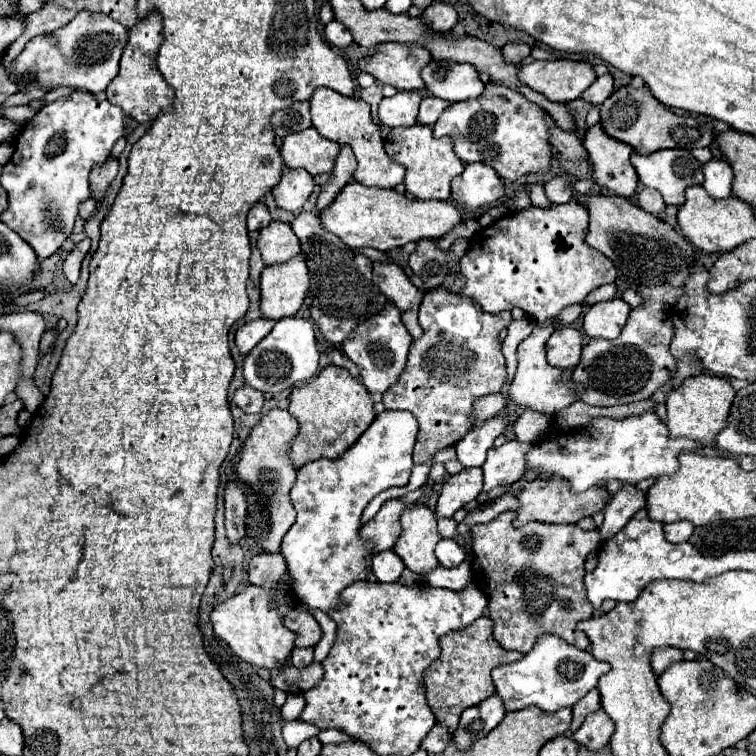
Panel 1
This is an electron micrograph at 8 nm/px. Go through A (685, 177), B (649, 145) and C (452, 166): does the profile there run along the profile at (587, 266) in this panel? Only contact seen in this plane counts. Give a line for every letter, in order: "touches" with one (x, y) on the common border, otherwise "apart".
A: apart
B: apart
C: apart

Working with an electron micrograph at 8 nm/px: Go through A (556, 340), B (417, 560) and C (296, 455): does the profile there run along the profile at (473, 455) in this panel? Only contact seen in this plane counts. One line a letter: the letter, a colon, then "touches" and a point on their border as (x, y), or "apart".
A: apart
B: apart
C: apart

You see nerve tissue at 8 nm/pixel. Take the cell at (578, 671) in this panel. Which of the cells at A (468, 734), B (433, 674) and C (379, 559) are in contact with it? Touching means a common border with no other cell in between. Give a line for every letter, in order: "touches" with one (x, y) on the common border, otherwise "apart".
A: touches (501, 701)
B: touches (500, 665)
C: apart

